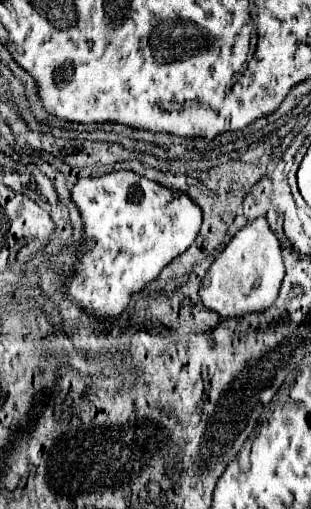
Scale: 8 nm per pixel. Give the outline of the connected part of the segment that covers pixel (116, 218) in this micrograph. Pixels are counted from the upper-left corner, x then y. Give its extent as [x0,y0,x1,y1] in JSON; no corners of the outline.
[68,171,202,319]

